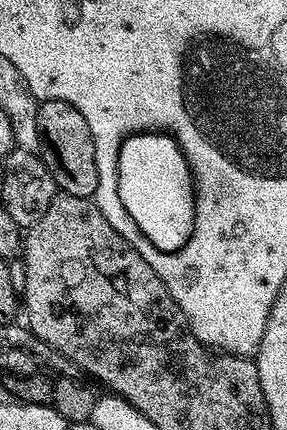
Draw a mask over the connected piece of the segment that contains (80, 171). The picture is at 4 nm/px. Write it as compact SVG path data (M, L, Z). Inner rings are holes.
M41 101L36 113L36 133L40 136L43 168L58 183L60 193L75 197L95 198L100 185L100 165L96 162L98 142L92 136L86 119L65 101Z

